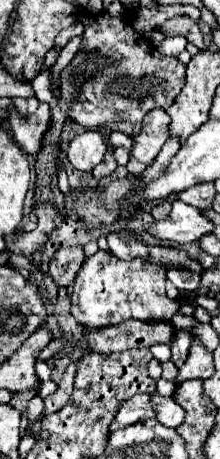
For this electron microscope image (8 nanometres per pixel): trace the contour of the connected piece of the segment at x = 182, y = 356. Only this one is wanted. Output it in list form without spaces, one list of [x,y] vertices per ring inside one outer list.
[[[175,329],[175,335],[173,335],[169,347],[171,347],[171,361],[173,361],[177,367],[181,367],[181,363],[185,363],[187,351],[189,351],[189,347],[191,347],[189,343],[191,343],[191,335],[189,335],[185,329]]]

